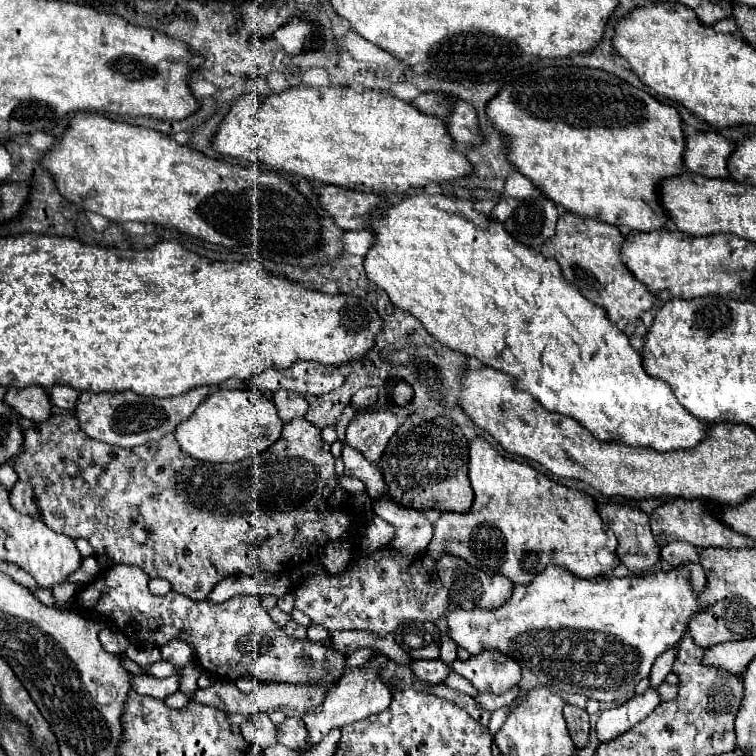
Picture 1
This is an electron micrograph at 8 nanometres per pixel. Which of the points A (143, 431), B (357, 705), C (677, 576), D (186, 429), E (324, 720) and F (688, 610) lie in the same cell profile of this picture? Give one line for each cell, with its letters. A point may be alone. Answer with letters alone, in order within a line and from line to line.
A
B E
C F
D

